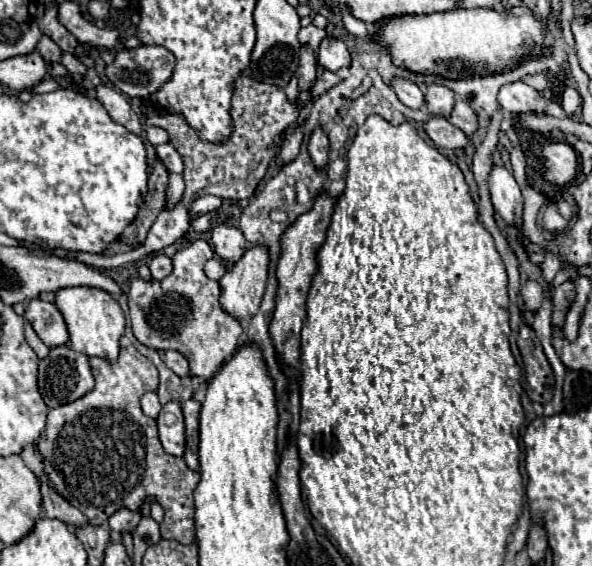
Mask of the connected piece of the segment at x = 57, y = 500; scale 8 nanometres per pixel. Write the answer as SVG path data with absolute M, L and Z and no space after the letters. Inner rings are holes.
M46 472L38 474L38 480L40 480L44 516L64 520L66 524L72 524L72 526L82 526L82 524L86 524L86 516L84 516L78 508L70 506L70 502L66 502L66 500L54 490L54 486L50 486L50 480L46 478Z

